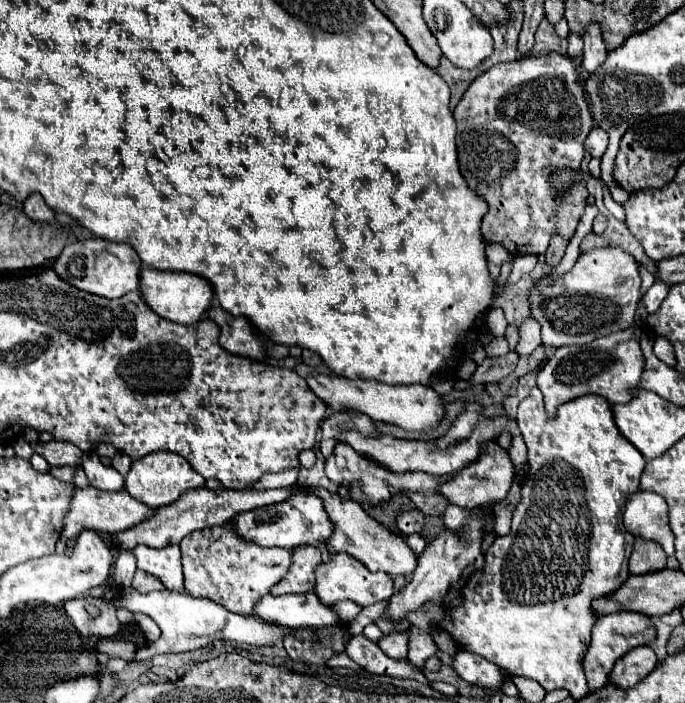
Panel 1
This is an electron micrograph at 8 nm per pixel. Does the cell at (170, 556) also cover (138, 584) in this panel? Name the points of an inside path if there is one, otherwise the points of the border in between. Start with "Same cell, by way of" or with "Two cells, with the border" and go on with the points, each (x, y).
Two cells, with the border (137, 569), (158, 578), (158, 580), (160, 580), (160, 582), (164, 584), (165, 589)

